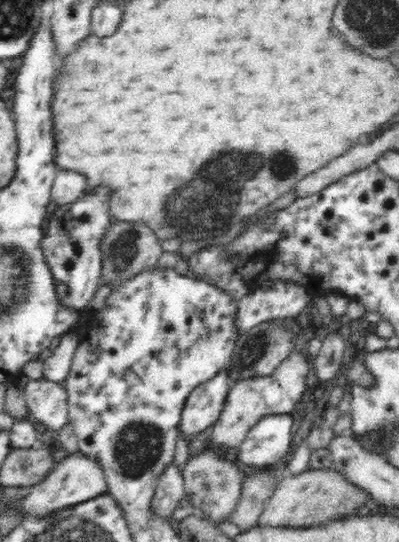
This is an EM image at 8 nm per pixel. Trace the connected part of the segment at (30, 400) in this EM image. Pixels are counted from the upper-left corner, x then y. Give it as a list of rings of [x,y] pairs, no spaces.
[[[43,378],[37,381],[29,380],[28,384],[24,387],[23,393],[30,415],[34,419],[38,419],[40,424],[43,423],[46,428],[54,431],[59,431],[69,424],[69,399],[63,384],[50,382]]]

